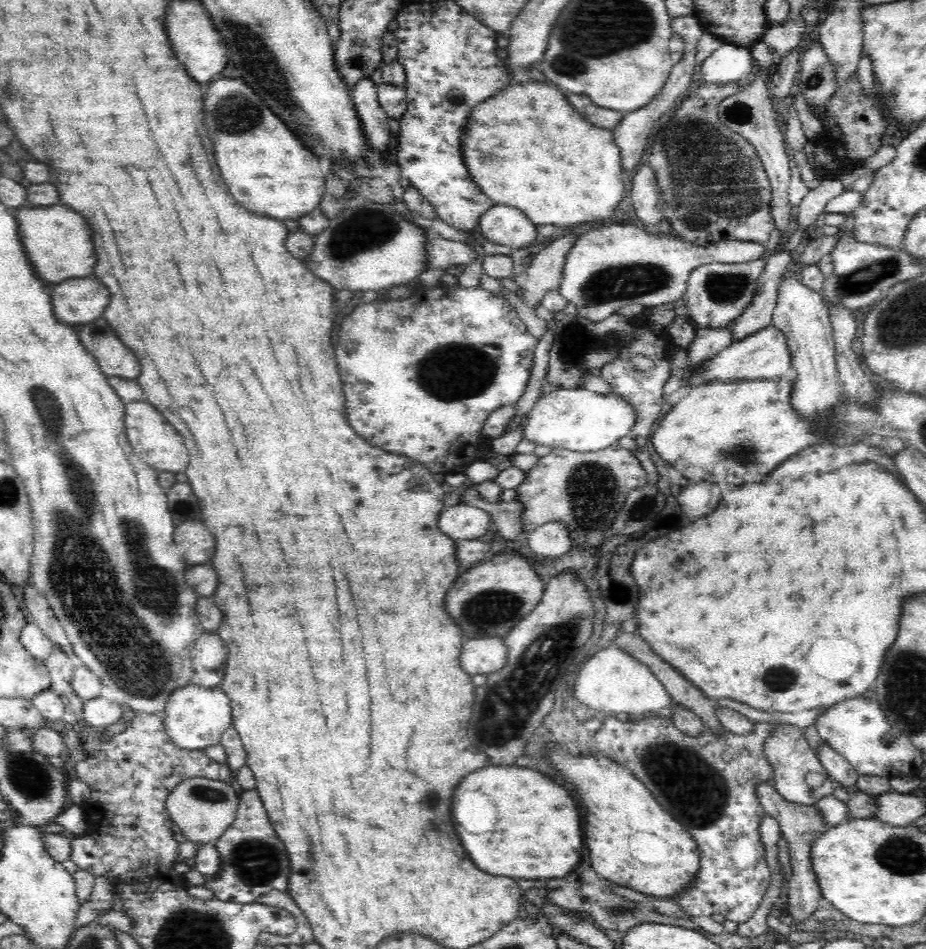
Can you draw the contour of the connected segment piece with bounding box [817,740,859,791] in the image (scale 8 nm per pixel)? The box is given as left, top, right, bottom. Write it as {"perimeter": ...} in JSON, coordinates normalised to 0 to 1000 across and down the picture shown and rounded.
{"perimeter":[[[890,780],[882,788],[882,798],[893,811],[893,815],[905,827],[915,832],[923,832],[928,816],[922,811],[922,808],[914,798],[910,798],[905,791],[896,787]]]}

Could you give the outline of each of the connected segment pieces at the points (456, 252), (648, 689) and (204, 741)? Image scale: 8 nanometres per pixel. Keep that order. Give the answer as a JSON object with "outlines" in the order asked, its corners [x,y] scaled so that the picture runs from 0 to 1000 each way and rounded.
{"outlines":[[[[471,248],[462,255],[463,281],[482,283],[492,278],[506,278],[516,272],[516,266],[503,255],[479,252]]],[[[663,680],[651,683],[626,700],[626,708],[620,714],[620,733],[641,749],[668,754],[670,751],[699,753],[715,746],[730,744],[718,723],[706,709],[690,695]]],[[[211,721],[191,725],[184,730],[178,744],[177,765],[185,781],[194,788],[216,791],[234,785],[240,772],[252,763],[252,750],[246,732],[235,723],[216,725]]]]}

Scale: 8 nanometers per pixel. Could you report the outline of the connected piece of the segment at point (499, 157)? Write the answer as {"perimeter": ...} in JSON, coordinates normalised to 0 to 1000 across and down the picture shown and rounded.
{"perimeter":[[[596,87],[557,89],[512,111],[500,134],[496,157],[505,183],[528,210],[535,215],[560,219],[580,238],[621,239],[651,235],[676,204],[671,160],[661,137],[629,126],[626,119]]]}

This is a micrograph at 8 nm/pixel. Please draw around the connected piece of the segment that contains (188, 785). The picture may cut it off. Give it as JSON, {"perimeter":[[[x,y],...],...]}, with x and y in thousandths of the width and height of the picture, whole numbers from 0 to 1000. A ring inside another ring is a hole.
{"perimeter":[[[225,821],[198,822],[184,836],[179,854],[203,885],[213,888],[231,887],[256,862],[258,831],[248,824]]]}

